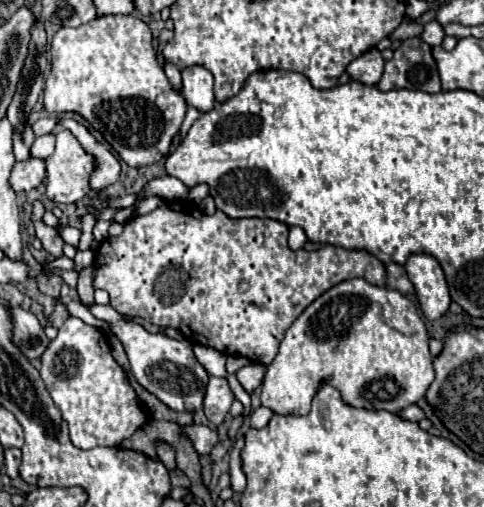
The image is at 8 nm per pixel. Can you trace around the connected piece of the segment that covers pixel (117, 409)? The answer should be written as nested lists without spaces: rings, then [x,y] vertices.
[[[68,317],[58,329],[58,337],[50,341],[40,357],[42,381],[68,423],[72,443],[80,449],[98,445],[118,447],[150,419],[134,387],[126,381],[122,367],[114,361],[110,345],[102,343],[102,337],[100,329],[86,325],[78,317]]]

